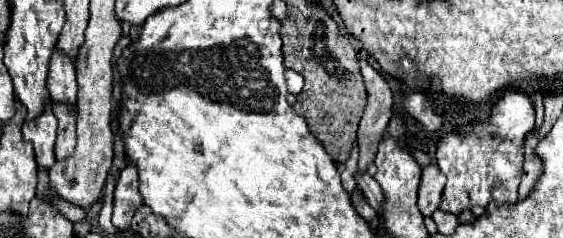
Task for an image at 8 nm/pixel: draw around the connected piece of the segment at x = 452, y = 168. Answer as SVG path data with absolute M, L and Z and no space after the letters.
M504 92L504 96L492 108L492 118L487 121L475 122L472 125L458 128L449 132L440 140L436 150L438 168L448 178L446 188L442 192L440 210L450 214L460 214L462 210L470 210L474 206L488 206L496 202L498 206L512 204L516 200L520 174L522 174L522 160L524 160L524 138L534 128L534 106L532 100L522 92Z

